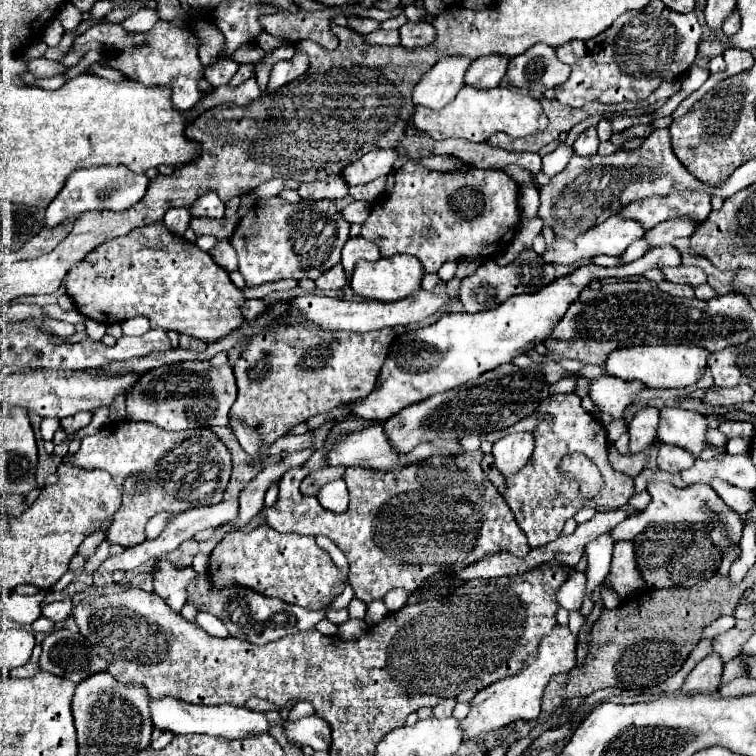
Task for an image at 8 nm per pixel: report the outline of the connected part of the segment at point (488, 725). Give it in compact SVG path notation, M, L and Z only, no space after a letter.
M556 626L540 644L538 656L530 658L528 666L520 670L520 674L504 678L494 682L488 688L482 688L474 698L470 712L464 720L460 720L460 728L464 732L464 742L478 738L482 732L492 732L500 730L516 720L536 720L540 716L540 702L542 702L542 692L546 684L550 682L552 676L556 674L566 674L576 666L574 660L576 654L576 638L566 626Z

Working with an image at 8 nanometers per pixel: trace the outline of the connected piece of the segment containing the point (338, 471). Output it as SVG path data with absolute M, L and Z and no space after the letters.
M324 466L324 468L308 474L308 476L302 480L302 484L300 484L302 494L316 496L318 490L320 490L324 484L342 478L342 476L344 476L344 470L346 470L346 466Z

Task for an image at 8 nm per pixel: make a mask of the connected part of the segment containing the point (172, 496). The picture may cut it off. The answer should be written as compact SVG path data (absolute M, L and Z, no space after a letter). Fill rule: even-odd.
M130 420L112 422L98 434L82 438L82 446L74 454L72 464L80 468L102 468L118 484L122 506L114 514L108 540L124 548L144 542L144 526L158 512L182 512L194 506L222 502L232 472L230 450L210 428L168 432L150 422Z

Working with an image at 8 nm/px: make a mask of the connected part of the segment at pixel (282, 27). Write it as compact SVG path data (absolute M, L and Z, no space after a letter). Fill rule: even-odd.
M326 8L318 12L276 12L258 18L262 24L262 30L290 40L294 44L296 40L312 40L320 44L326 50L338 48L338 38L330 32L332 14L344 14L344 8Z

